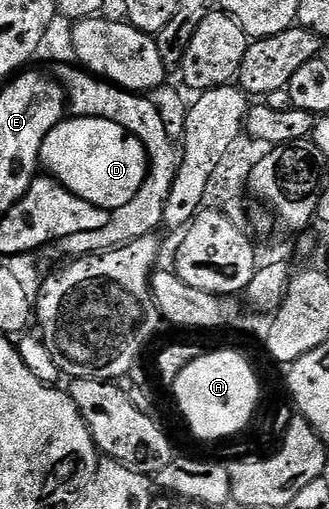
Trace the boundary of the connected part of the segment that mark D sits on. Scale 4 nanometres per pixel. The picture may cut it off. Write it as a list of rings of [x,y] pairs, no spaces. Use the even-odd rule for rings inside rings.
[[[66,117],[47,136],[41,145],[40,165],[45,166],[50,175],[70,190],[75,196],[89,201],[91,206],[112,212],[123,208],[123,204],[131,204],[135,192],[149,171],[149,160],[143,144],[133,134],[123,129],[119,124],[105,118]]]

